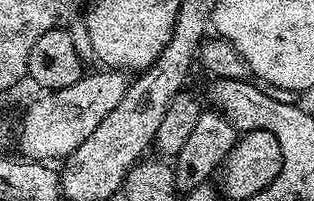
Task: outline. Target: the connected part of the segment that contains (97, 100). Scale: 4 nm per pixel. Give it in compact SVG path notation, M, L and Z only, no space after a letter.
M99 70L92 74L84 74L80 80L73 82L73 86L57 88L43 94L40 100L35 100L27 108L27 113L23 116L23 121L17 128L17 148L28 160L38 160L40 162L55 162L60 158L65 158L93 130L97 130L101 118L125 98L125 90L129 83L128 77L119 70Z

